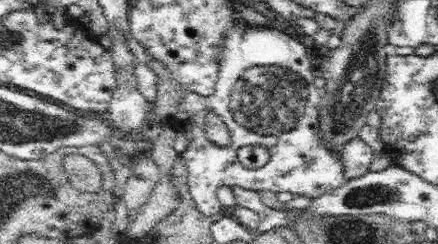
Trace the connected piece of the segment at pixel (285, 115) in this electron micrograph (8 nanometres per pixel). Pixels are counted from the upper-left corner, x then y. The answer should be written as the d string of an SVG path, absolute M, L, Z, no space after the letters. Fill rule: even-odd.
M238 20L234 27L229 31L229 34L223 39L221 50L219 51L219 72L218 79L216 80L215 92L212 95L202 96L200 94L192 93L186 91L186 97L182 100L182 103L178 106L176 120L178 123L178 128L182 129L182 132L188 136L190 140L190 145L184 153L182 153L182 160L186 164L186 170L188 173L188 188L190 189L190 194L194 200L195 207L203 215L208 217L218 214L221 209L221 203L217 198L218 188L222 186L237 186L248 190L253 190L256 192L260 191L272 191L273 193L280 192L290 192L296 196L304 196L306 198L314 199L320 197L320 195L326 195L328 191L336 191L338 187L342 187L346 183L346 174L344 174L344 164L342 164L342 157L336 159L336 156L324 147L322 144L321 131L319 130L319 105L324 92L316 88L314 85L314 72L312 71L312 62L310 57L306 55L306 46L302 45L300 41L292 38L290 35L272 28L272 26L250 26L246 20ZM208 111L214 111L217 115L221 117L225 125L229 128L230 135L230 145L219 147L208 141L206 134L204 133L204 119L206 119L206 114ZM248 145L262 145L268 149L270 153L270 160L265 167L259 168L258 170L250 170L244 168L241 162L238 160L238 151L242 147Z

